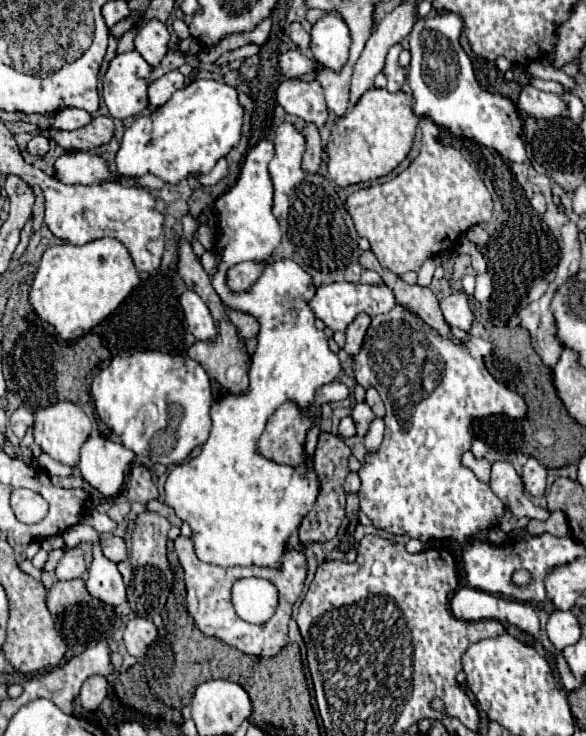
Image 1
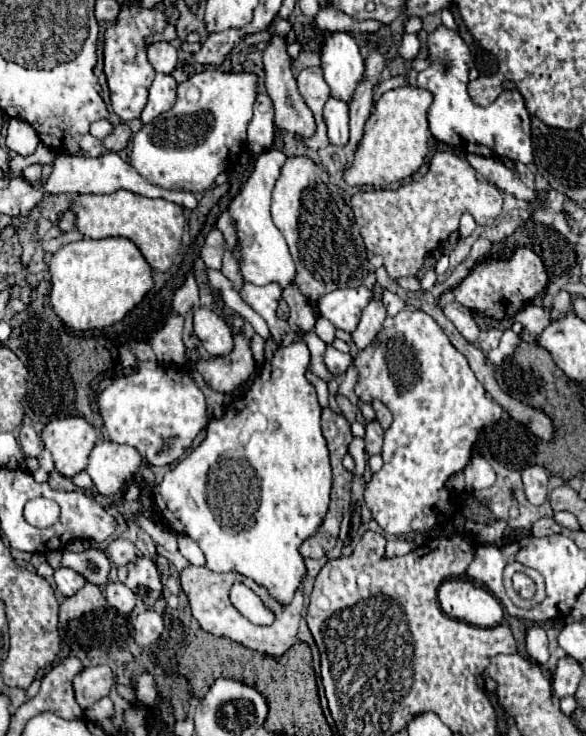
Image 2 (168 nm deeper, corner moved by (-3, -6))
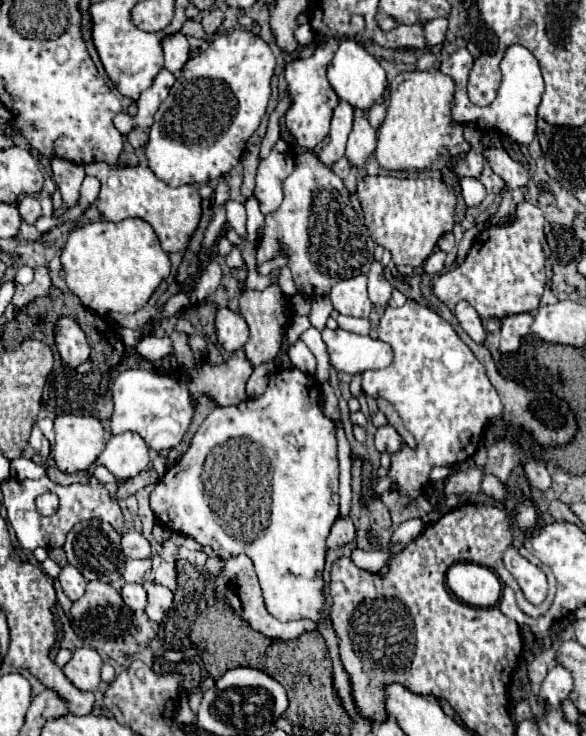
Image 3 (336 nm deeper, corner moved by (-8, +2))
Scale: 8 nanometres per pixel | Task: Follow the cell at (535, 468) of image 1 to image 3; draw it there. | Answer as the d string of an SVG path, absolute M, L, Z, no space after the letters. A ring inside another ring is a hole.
M526 461L522 463L522 471L530 483L530 487L534 489L548 489L550 487L550 471L546 469L544 463L538 463L538 461Z

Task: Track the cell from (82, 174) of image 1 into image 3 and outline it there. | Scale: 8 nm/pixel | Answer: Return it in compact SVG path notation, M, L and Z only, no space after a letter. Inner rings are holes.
M22 197L22 199L18 201L17 208L23 221L30 225L36 223L36 219L38 219L42 213L40 203L33 197Z

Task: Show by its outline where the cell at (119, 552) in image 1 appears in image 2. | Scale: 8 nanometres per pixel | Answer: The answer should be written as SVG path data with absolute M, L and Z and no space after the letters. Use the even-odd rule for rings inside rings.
M121 537L119 539L113 539L107 545L105 553L107 553L107 557L111 559L111 563L115 567L123 567L123 565L127 565L129 561L133 561L137 557L135 545L131 541L127 541L127 539L121 539Z

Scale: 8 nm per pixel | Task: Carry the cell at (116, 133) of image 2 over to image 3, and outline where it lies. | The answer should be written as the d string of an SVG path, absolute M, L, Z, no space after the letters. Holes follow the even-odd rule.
M134 129L134 131L130 131L130 133L126 135L126 139L128 139L128 143L130 143L134 149L140 149L140 147L144 147L144 145L148 143L148 133L146 133L144 129Z

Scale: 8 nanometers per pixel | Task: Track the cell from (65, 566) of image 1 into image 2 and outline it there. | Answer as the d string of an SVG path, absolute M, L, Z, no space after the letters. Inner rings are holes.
M59 567L59 569L55 571L55 583L57 583L57 589L59 589L65 597L69 597L69 595L73 595L77 589L81 589L87 581L85 581L85 577L79 575L77 571L73 571L73 569L69 569L69 567Z

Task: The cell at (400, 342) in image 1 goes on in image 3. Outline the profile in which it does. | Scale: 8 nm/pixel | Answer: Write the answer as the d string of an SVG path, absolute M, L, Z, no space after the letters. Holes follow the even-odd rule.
M408 299L402 307L386 307L378 323L378 339L386 341L394 349L394 361L380 371L366 371L362 377L362 391L372 397L382 397L390 401L402 417L404 427L414 435L418 447L404 447L392 455L390 479L400 487L402 495L416 499L424 483L428 483L430 469L436 465L454 465L472 457L478 449L478 441L486 421L502 416L502 401L498 391L488 381L484 365L474 357L468 345L456 335L452 325L444 321L438 313L418 305L414 299Z

